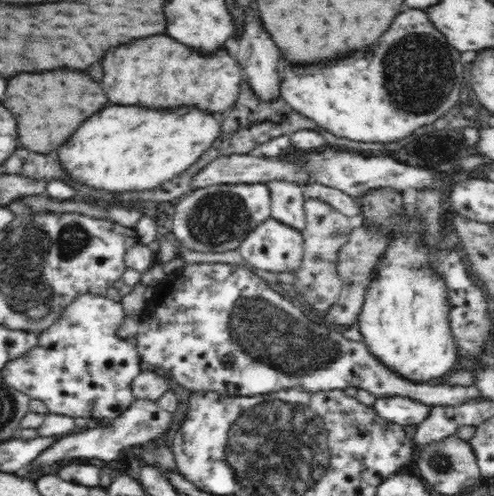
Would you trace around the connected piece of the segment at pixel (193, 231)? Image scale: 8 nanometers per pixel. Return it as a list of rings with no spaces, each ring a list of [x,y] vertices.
[[[218,183],[198,187],[175,205],[176,213],[172,220],[171,240],[174,245],[172,260],[184,259],[188,252],[226,252],[238,250],[242,239],[253,229],[271,218],[271,194],[266,183]]]

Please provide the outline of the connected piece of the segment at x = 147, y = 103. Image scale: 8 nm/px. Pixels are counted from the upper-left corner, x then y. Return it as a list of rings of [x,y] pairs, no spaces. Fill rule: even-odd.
[[[170,36],[146,38],[146,42],[120,46],[102,64],[104,64],[102,90],[106,92],[108,100],[118,106],[140,106],[148,110],[162,110],[166,104],[168,112],[174,112],[178,108],[198,108],[204,114],[222,114],[236,106],[241,92],[240,82],[242,82],[243,71],[232,58],[228,58],[228,54],[218,54],[218,58],[202,58],[194,54],[194,50],[190,50],[188,46],[174,42],[174,38]]]

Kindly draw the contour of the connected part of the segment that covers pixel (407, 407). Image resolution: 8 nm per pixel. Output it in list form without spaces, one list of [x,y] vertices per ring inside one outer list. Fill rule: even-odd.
[[[408,397],[378,398],[373,406],[382,418],[405,428],[424,424],[432,414],[430,405]]]

